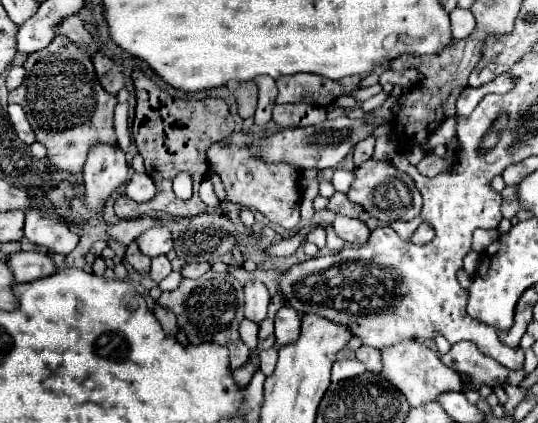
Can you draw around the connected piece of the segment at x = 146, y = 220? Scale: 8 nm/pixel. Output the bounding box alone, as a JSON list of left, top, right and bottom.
[108,217,160,245]

